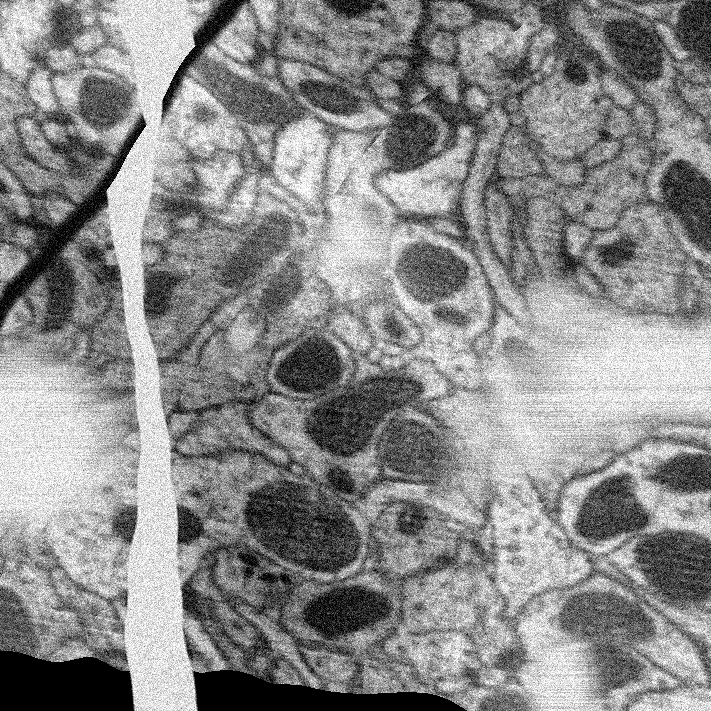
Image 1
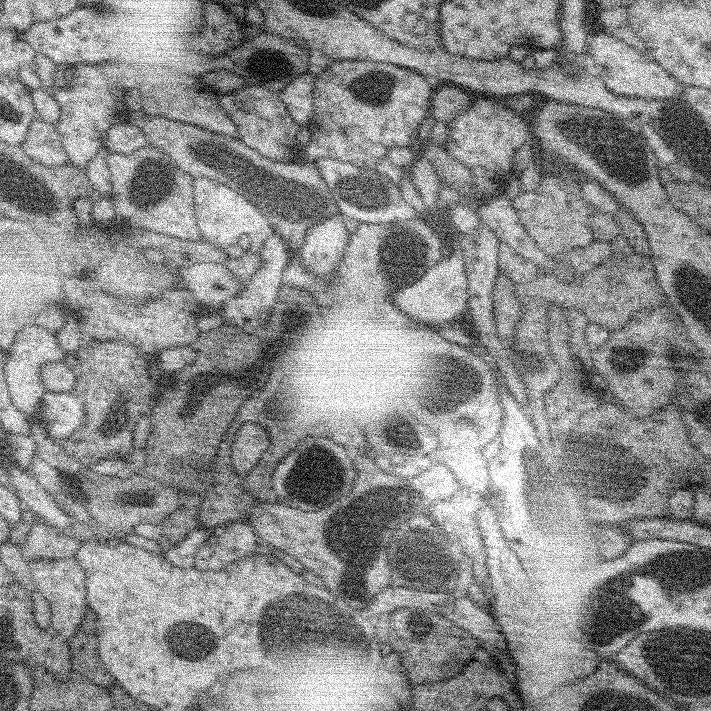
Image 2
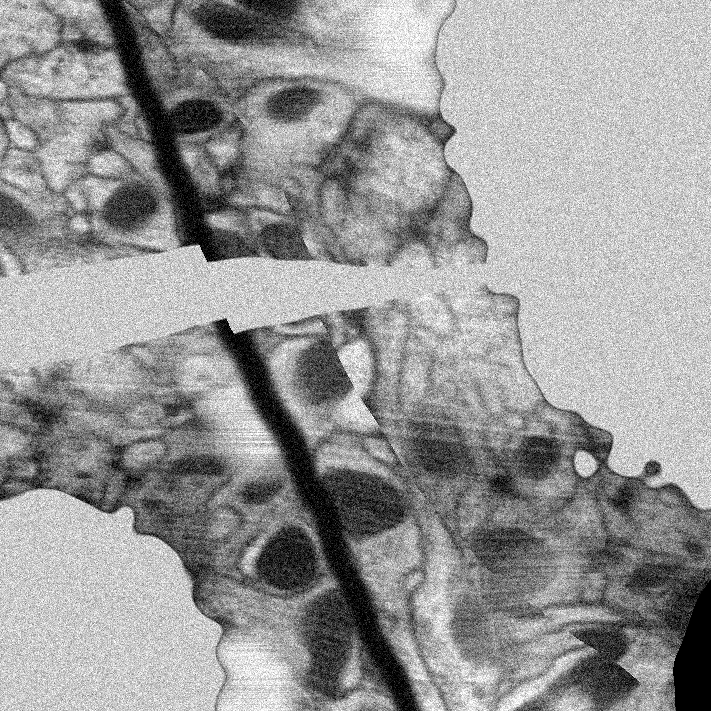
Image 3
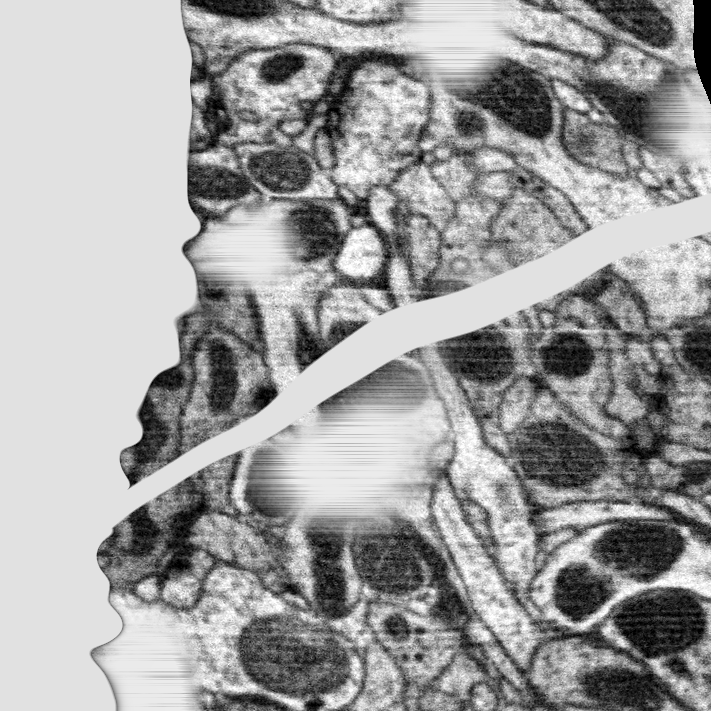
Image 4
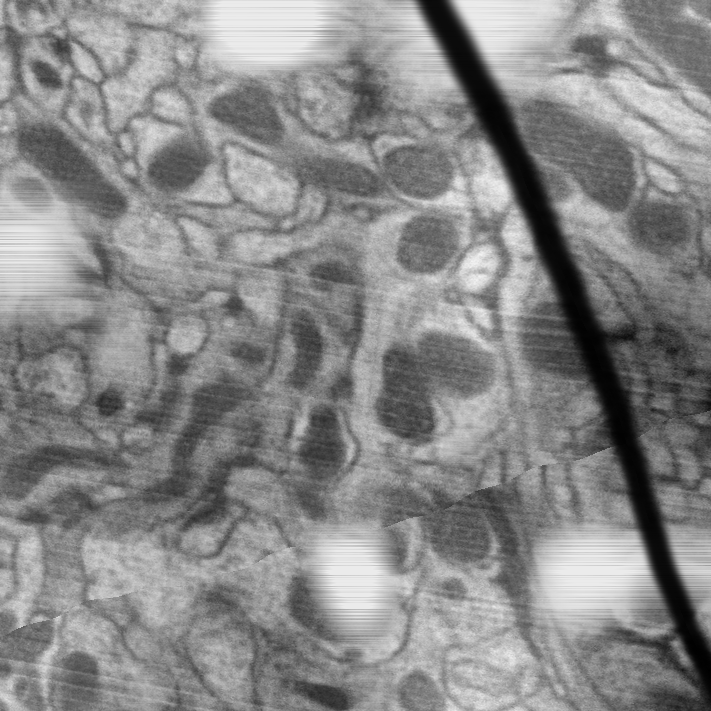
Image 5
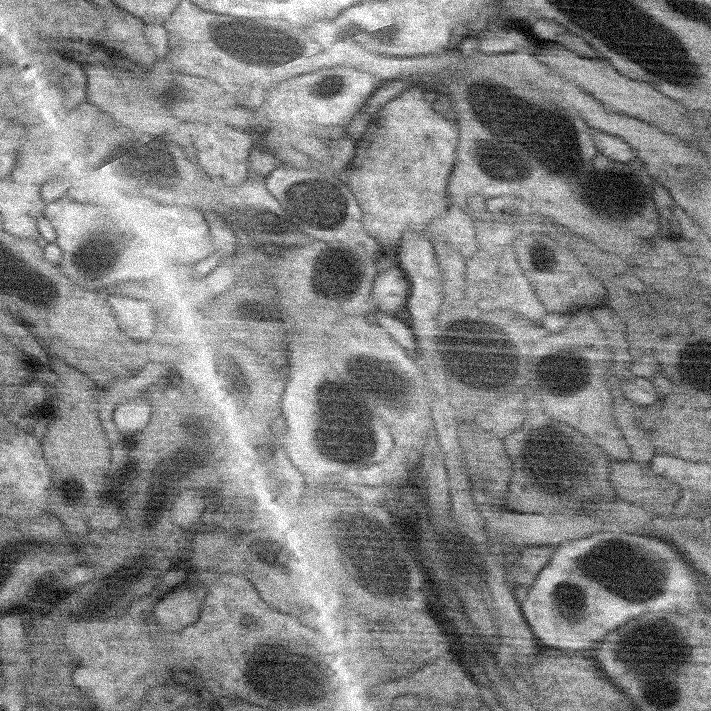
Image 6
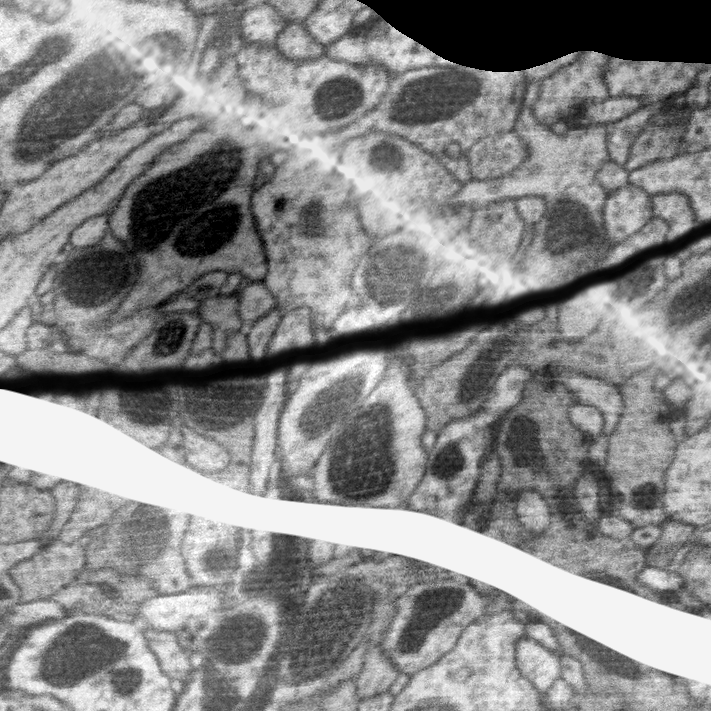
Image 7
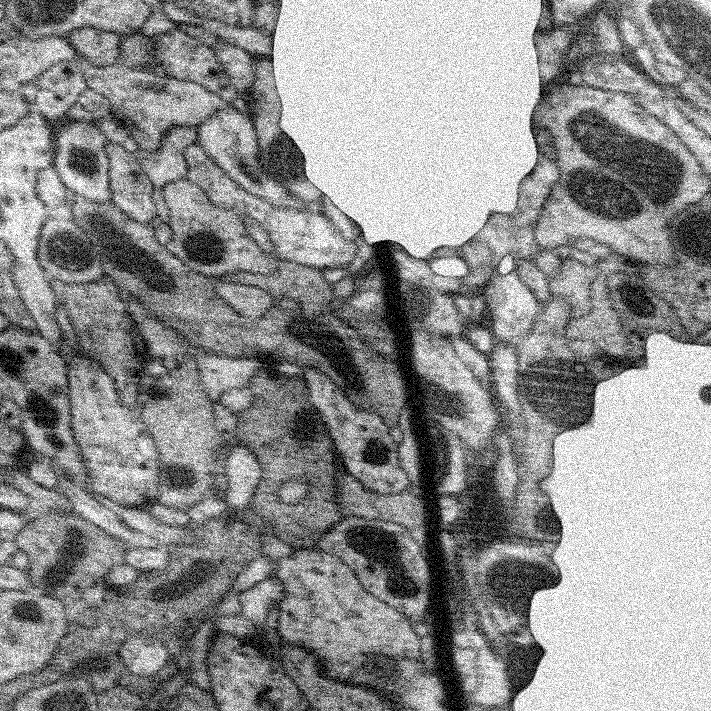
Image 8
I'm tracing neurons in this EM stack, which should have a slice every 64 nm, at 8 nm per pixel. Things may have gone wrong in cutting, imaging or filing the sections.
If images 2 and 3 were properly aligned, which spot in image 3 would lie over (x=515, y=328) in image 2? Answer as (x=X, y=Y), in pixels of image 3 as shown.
(x=425, y=414)

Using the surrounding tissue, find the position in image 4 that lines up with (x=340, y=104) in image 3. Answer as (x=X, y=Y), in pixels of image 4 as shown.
(x=318, y=66)

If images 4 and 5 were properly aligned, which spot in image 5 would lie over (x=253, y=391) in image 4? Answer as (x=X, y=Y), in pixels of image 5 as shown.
(x=333, y=378)

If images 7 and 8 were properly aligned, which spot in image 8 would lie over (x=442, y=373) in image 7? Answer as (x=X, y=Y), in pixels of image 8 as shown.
(x=386, y=375)

